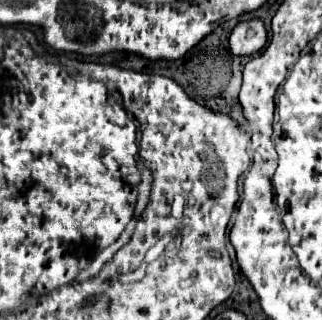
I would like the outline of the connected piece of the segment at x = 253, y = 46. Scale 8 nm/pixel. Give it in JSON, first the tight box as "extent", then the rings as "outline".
{"extent":[229,20,267,56],"outline":[[[261,20],[239,22],[229,36],[229,52],[235,56],[253,56],[257,54],[267,40],[267,30]]]}

